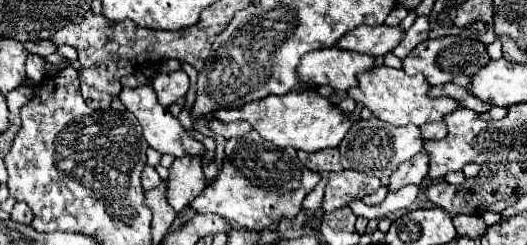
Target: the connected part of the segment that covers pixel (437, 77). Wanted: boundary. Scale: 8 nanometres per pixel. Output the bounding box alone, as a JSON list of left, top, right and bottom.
[402,37,488,85]

